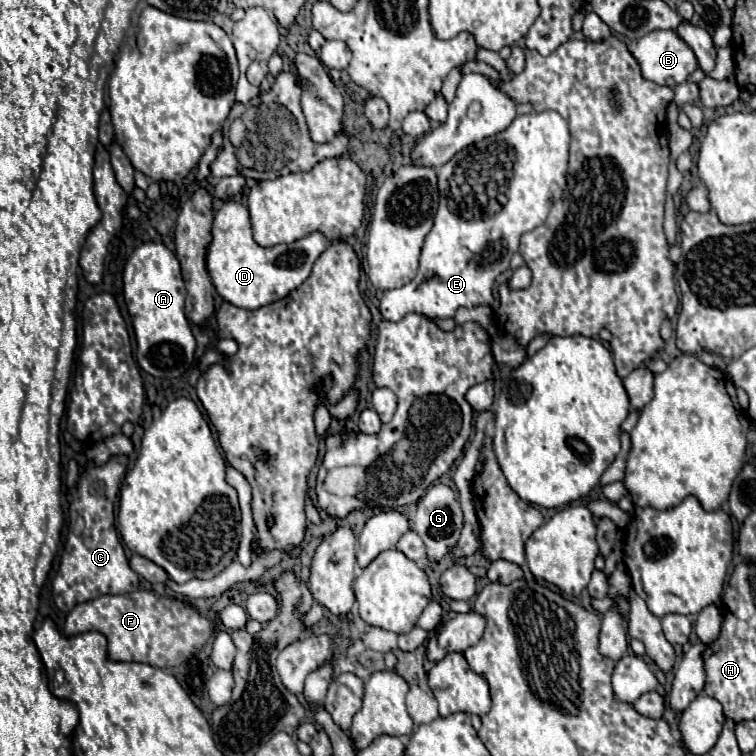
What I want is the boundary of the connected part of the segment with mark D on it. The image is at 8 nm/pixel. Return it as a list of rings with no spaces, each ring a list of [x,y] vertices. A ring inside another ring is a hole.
[[[234,200],[216,210],[212,236],[214,238],[206,256],[210,278],[216,286],[216,292],[238,308],[260,308],[288,296],[310,276],[314,262],[330,244],[322,232],[312,232],[292,244],[276,244],[264,248],[252,238],[248,208]]]

